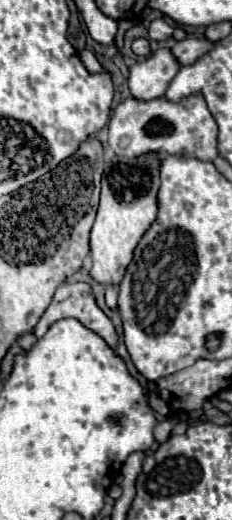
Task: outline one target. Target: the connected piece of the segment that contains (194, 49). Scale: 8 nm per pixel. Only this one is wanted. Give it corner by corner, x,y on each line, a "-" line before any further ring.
183,39
183,41
179,41
171,47
171,55
183,67
183,65
195,63
211,47
213,47
213,43
207,41
207,39

